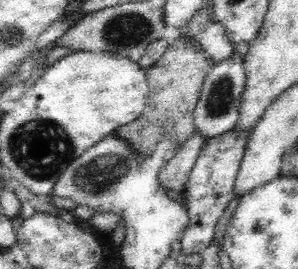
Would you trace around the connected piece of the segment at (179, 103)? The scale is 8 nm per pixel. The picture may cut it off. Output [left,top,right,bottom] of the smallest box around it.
[117,37,215,159]

